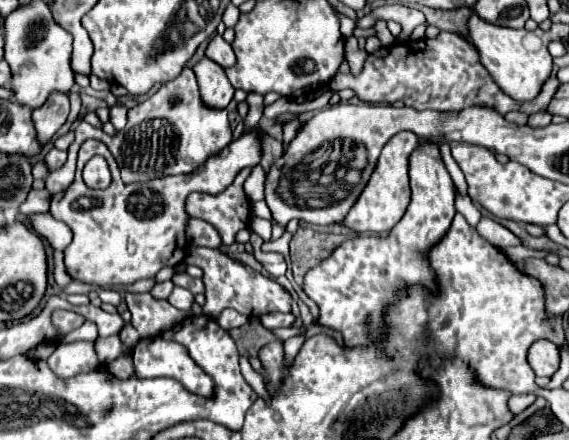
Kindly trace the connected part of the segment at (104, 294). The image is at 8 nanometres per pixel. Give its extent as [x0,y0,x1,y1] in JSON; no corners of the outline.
[99,289,123,307]

